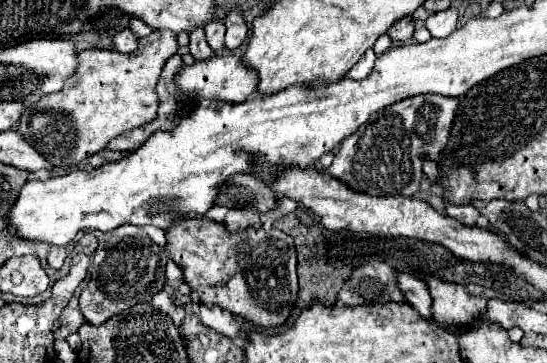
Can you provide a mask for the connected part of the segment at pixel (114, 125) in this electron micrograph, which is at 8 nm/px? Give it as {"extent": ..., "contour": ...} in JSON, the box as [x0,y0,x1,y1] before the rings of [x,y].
{"extent":[17,30,177,168],"contour":[[[155,30],[153,34],[141,38],[141,44],[135,54],[119,54],[115,50],[83,50],[77,54],[77,70],[65,80],[65,86],[61,92],[45,94],[39,102],[35,102],[31,108],[23,112],[19,118],[17,132],[33,146],[37,152],[41,152],[55,168],[67,166],[75,168],[81,162],[85,162],[95,152],[107,148],[107,144],[123,134],[129,132],[149,120],[157,114],[157,94],[155,84],[159,80],[161,68],[169,56],[177,52],[177,40],[167,38],[167,30]]]}

